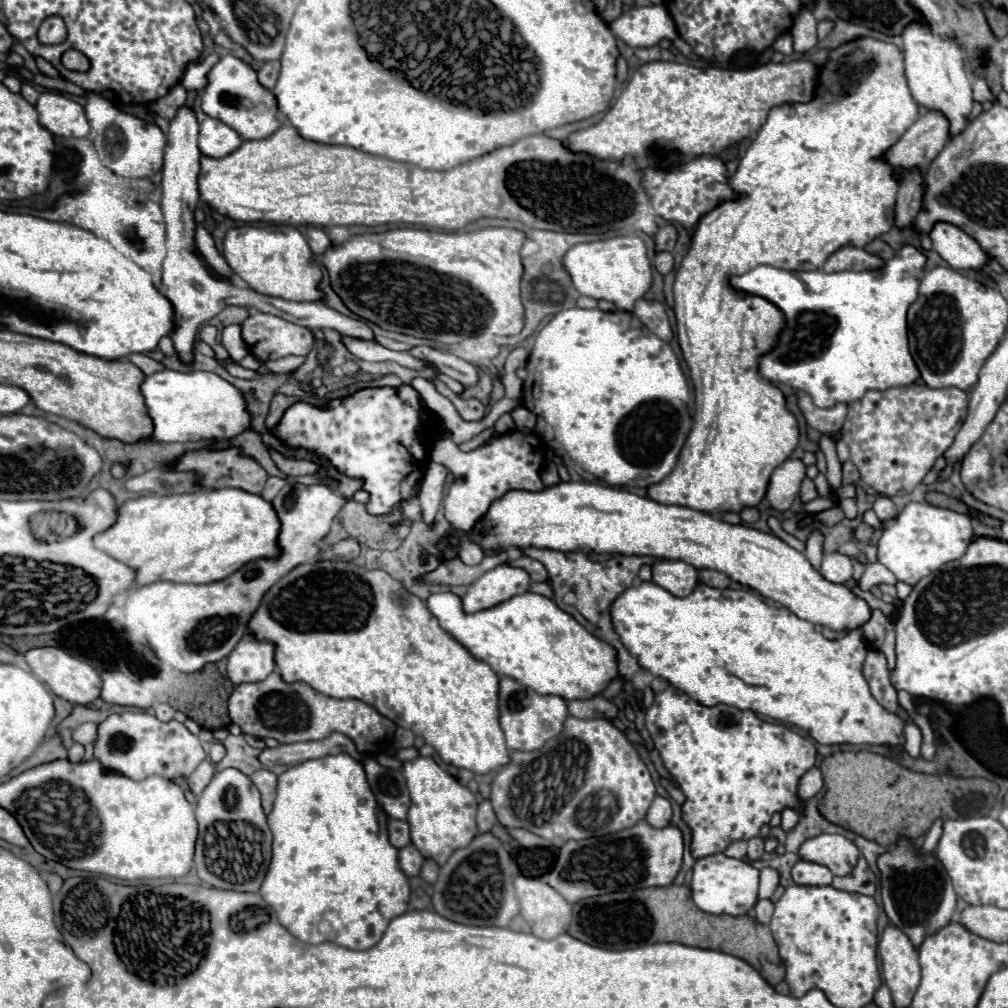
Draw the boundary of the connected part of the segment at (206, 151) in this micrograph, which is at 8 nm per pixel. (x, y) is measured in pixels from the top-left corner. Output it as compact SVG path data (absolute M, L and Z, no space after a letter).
M206 117L200 125L200 135L198 135L198 147L202 151L202 155L206 157L224 157L230 155L232 151L236 151L236 147L240 147L242 137L228 127L226 123Z

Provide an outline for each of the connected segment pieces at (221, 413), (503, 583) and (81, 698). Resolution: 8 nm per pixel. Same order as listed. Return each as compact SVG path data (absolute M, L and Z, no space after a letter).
M164 369L146 377L140 389L154 419L152 441L156 443L234 439L252 429L252 415L244 395L216 373Z
M498 565L470 585L466 595L462 597L464 613L476 613L488 607L496 607L496 603L512 599L512 595L526 593L528 585L530 575L524 569Z
M38 647L32 649L24 655L30 671L44 681L58 697L70 701L70 703L78 703L78 705L90 705L96 699L100 699L100 691L102 691L102 679L98 675L96 669L92 669L86 661L80 661L72 655L68 655L66 651L58 649L58 647Z

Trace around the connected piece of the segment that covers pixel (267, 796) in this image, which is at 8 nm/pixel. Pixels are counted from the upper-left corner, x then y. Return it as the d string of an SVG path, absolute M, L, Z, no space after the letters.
M258 769L250 775L250 781L256 785L256 789L262 795L262 807L266 813L272 809L272 803L276 797L276 779L278 777L268 769Z

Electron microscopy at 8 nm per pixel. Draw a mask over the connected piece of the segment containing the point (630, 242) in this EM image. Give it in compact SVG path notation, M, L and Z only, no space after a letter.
M622 235L594 243L580 243L564 255L564 267L568 269L580 295L610 301L622 311L632 311L634 303L642 299L652 285L650 261L646 255L646 245L640 237Z

